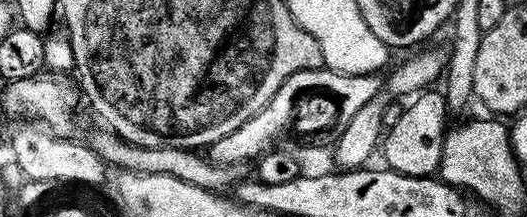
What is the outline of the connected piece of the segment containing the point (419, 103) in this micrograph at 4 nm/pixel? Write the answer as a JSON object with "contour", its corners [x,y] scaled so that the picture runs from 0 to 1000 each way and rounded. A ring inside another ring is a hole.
{"contour":[[[805,419],[786,452],[767,498],[757,562],[746,590],[732,599],[723,650],[723,724],[731,737],[732,774],[750,779],[769,806],[816,816],[831,783],[841,710],[841,631],[852,590],[852,507],[848,461],[839,424]]]}

